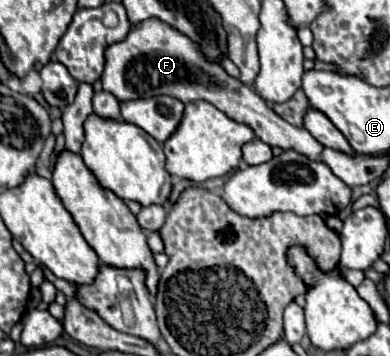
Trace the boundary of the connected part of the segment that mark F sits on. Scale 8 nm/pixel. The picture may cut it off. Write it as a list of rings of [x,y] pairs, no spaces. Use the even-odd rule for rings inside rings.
[[[157,19],[131,27],[125,41],[115,43],[105,51],[105,71],[101,75],[101,83],[103,91],[115,95],[119,101],[149,99],[157,95],[171,95],[183,103],[203,99],[225,111],[231,119],[249,125],[257,139],[271,147],[279,147],[283,151],[295,149],[311,161],[317,161],[323,151],[323,145],[317,143],[307,129],[299,129],[283,121],[251,87],[245,87],[239,79],[229,77],[221,65],[201,59],[201,55],[197,55],[197,47],[193,47],[185,35],[165,27],[165,23],[157,23]]]

